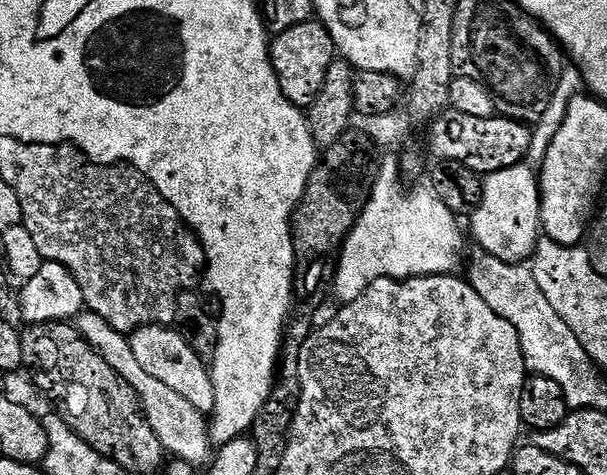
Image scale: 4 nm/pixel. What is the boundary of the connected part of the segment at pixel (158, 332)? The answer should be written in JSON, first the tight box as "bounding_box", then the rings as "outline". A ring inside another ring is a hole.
{"bounding_box":[128,324,215,413],"outline":[[[146,324],[128,337],[130,346],[135,352],[136,361],[147,370],[152,377],[175,390],[181,397],[187,398],[196,410],[212,413],[215,406],[215,386],[206,361],[191,350],[188,342],[181,337],[176,327],[164,324]]]}

